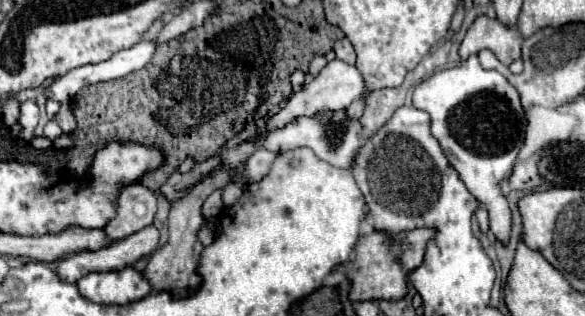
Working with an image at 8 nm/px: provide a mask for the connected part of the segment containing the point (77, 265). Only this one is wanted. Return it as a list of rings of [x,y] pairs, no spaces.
[[[147,226],[123,240],[115,240],[111,242],[109,246],[105,248],[99,248],[99,250],[81,250],[81,252],[75,252],[67,258],[61,258],[57,262],[57,276],[59,280],[63,282],[77,282],[79,278],[83,278],[83,274],[89,274],[89,272],[103,272],[103,270],[123,270],[123,266],[131,266],[135,264],[141,256],[145,254],[151,254],[155,250],[159,242],[159,232],[155,226]]]

